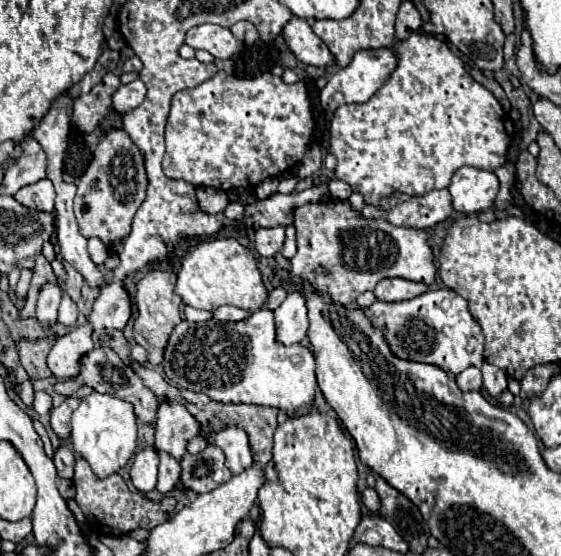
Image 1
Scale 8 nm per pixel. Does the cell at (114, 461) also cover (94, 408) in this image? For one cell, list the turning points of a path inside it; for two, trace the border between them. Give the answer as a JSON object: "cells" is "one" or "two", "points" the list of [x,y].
{"cells":"one","points":[[114,434]]}

